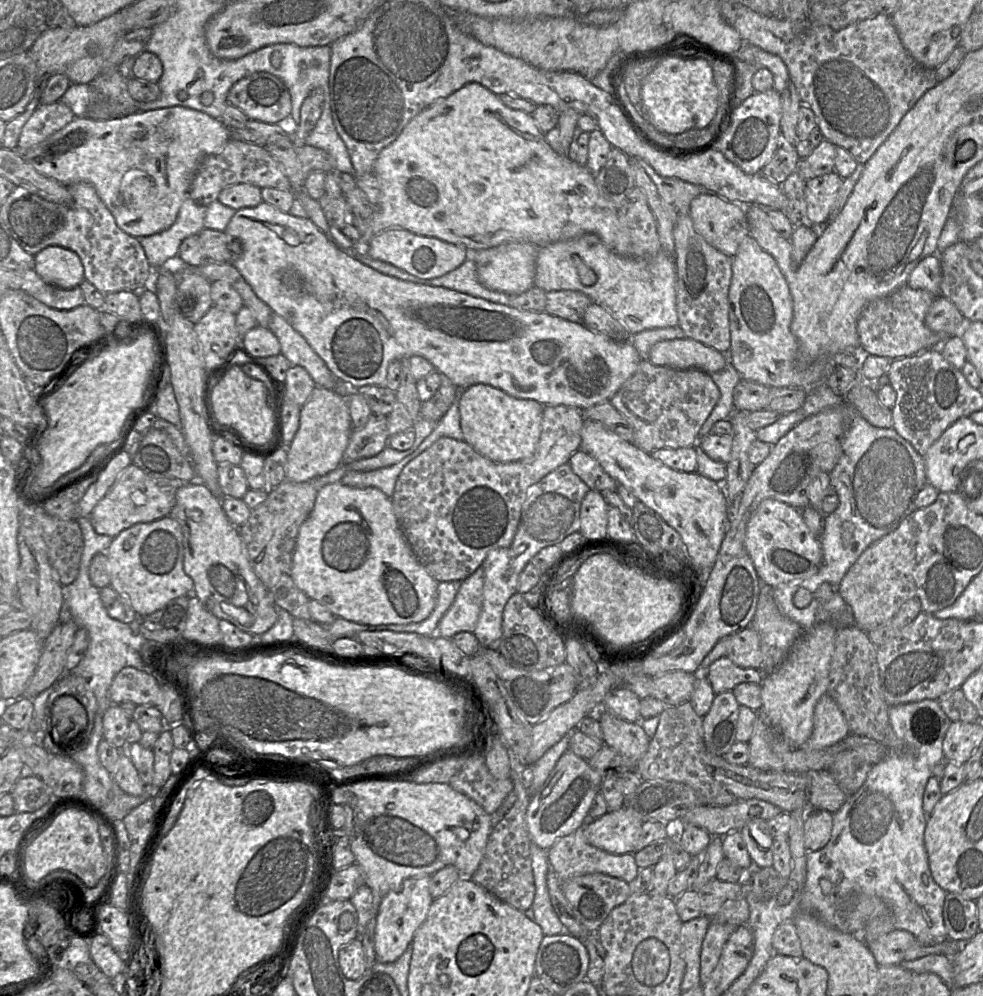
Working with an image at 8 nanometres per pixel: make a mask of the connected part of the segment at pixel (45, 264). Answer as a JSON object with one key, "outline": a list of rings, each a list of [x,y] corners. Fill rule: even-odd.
{"outline":[[[48,246],[34,255],[36,273],[47,283],[62,289],[80,286],[84,267],[80,257],[72,250]]]}

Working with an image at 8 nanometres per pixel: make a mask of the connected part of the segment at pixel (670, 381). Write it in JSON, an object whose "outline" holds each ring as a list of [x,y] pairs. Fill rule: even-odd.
{"outline":[[[641,360],[636,372],[610,399],[633,428],[632,443],[646,453],[670,448],[694,447],[699,431],[720,398],[711,376],[701,370],[675,370]]]}

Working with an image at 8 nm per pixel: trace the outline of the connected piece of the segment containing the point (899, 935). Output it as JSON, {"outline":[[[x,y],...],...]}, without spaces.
{"outline":[[[894,930],[873,942],[865,943],[879,966],[900,965],[904,961],[906,950],[916,938],[906,930]]]}

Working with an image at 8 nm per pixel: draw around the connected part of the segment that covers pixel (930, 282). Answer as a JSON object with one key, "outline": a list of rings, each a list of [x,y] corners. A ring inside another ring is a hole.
{"outline":[[[939,254],[927,256],[922,259],[910,273],[907,285],[913,289],[922,289],[934,297],[940,296],[940,283],[942,279]]]}

